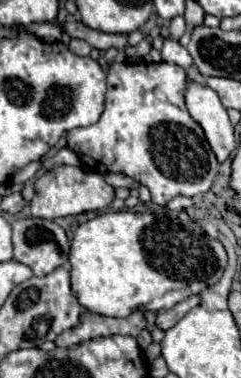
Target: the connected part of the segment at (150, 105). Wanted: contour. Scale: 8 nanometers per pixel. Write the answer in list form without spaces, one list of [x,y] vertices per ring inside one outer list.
[[[112,63],[108,67],[108,93],[106,93],[106,109],[98,123],[68,131],[68,147],[80,157],[80,161],[96,173],[124,173],[142,185],[146,185],[152,193],[152,201],[156,205],[166,205],[178,195],[194,197],[202,195],[212,187],[212,181],[218,173],[218,161],[212,153],[202,127],[190,117],[184,103],[184,83],[186,73],[182,67],[174,67],[172,63]]]

